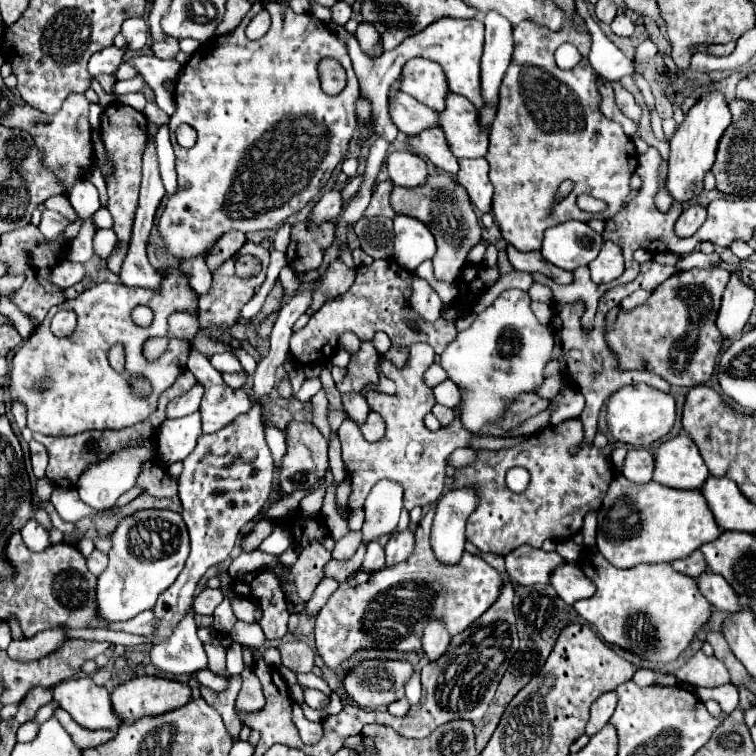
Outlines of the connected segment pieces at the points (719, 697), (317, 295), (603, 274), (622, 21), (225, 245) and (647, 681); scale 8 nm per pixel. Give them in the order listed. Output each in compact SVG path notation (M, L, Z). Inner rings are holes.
M722 685L722 687L716 687L716 689L704 689L704 687L698 687L696 689L696 695L700 697L700 701L708 701L708 699L716 699L722 707L724 713L732 713L740 699L738 699L738 689L734 685Z
M336 259L332 263L332 269L328 269L328 273L322 277L322 283L306 285L306 287L314 287L312 305L310 305L312 311L318 311L328 299L346 293L352 283L354 283L354 271L348 269L340 259Z
M604 241L600 255L588 267L594 283L608 283L618 279L624 273L624 257L620 245L612 241Z
M618 13L616 19L610 23L612 33L618 35L618 37L630 37L630 35L634 33L634 27L636 27L636 25L634 25L632 17L628 17L628 15L624 15L624 13Z
M232 231L232 233L224 233L224 237L220 237L220 241L216 241L216 245L208 251L206 263L210 267L210 271L218 269L226 259L230 259L242 245L246 243L246 235L240 231Z
M640 669L640 671L636 671L636 673L634 673L632 681L634 681L636 685L640 685L640 687L646 687L646 685L652 685L660 675L664 675L664 673L656 673L656 671Z

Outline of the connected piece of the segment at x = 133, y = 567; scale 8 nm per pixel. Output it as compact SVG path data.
M166 509L128 515L124 525L116 525L110 541L112 549L108 553L108 567L96 583L96 615L104 623L128 621L146 609L154 609L158 595L176 581L188 559L186 525L180 513Z

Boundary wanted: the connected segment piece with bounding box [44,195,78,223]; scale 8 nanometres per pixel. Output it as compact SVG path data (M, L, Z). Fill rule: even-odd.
M64 195L52 196L44 205L46 205L46 209L62 213L70 223L74 223L78 219L76 213L74 213L74 209L72 209L72 205L70 205L70 201L68 201L68 197L64 197Z

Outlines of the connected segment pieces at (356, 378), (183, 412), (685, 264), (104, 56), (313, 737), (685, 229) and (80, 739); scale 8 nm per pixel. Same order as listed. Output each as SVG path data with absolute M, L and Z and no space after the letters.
M370 341L362 343L360 349L350 359L346 377L340 383L336 383L338 391L360 393L366 385L374 385L374 381L378 385L378 363L380 363L380 353L374 349L374 345Z
M196 385L188 393L184 393L182 397L172 399L166 407L166 419L178 419L178 417L186 417L186 415L194 413L200 407L202 393L204 393L204 389L200 385Z
M694 251L686 257L680 257L680 261L676 263L676 269L678 271L686 271L686 269L692 269L692 267L700 267L700 269L712 269L712 263L718 261L720 255L718 253L712 253L712 255L706 255L706 253L700 253L700 251Z
M106 47L102 51L98 51L96 55L92 55L90 63L88 63L88 71L92 77L100 75L100 73L116 73L118 65L122 63L124 53L118 47Z
M292 705L292 721L296 729L300 731L300 737L304 743L316 743L322 737L322 723L312 722L305 718L300 705Z
M690 205L676 221L676 235L690 237L698 231L698 227L706 221L706 209L700 205Z
M54 713L58 717L58 721L62 723L62 727L68 731L68 735L72 737L72 741L80 747L80 749L90 749L90 747L98 747L110 739L114 739L114 733L112 731L104 731L104 729L98 729L98 731L88 731L84 727L80 727L68 713Z

